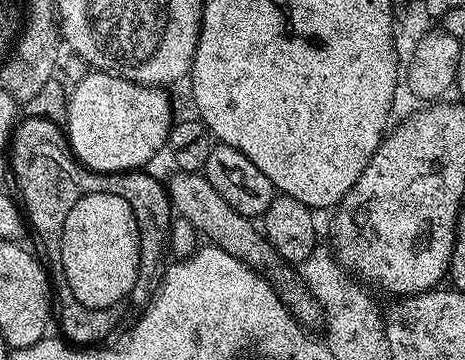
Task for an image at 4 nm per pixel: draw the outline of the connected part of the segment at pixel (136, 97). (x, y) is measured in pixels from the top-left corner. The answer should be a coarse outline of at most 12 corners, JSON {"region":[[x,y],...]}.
{"region":[[104,73],[75,81],[66,134],[89,171],[147,168],[174,103]]}

